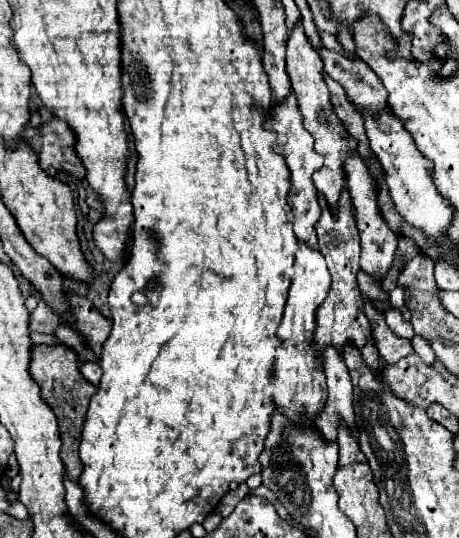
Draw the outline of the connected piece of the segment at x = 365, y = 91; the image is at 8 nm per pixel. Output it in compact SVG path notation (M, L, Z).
M328 49L320 51L320 57L330 77L344 87L348 101L352 101L352 105L360 109L360 113L376 115L386 107L388 91L364 61L352 61Z

